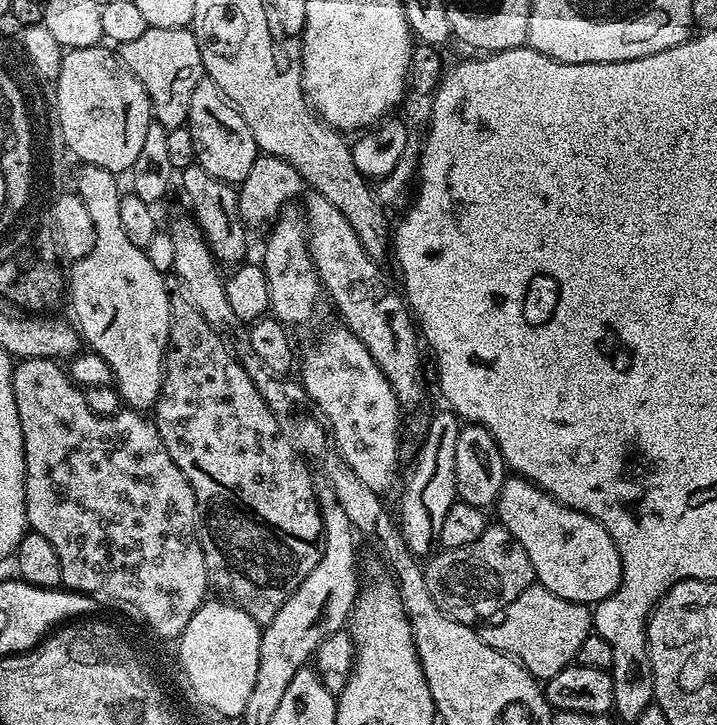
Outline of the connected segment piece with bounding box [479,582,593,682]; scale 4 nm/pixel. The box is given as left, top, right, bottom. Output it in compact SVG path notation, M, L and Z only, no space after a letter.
M533 582L502 615L493 628L479 629L482 642L494 650L505 653L517 661L520 667L541 682L547 682L577 659L580 647L593 631L592 612L587 604L575 604L566 598L558 598L538 582Z

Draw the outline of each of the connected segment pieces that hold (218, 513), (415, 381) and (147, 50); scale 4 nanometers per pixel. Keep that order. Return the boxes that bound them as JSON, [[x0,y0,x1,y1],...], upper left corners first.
[[154,310,324,626],[302,190,424,409],[118,27,205,129]]

